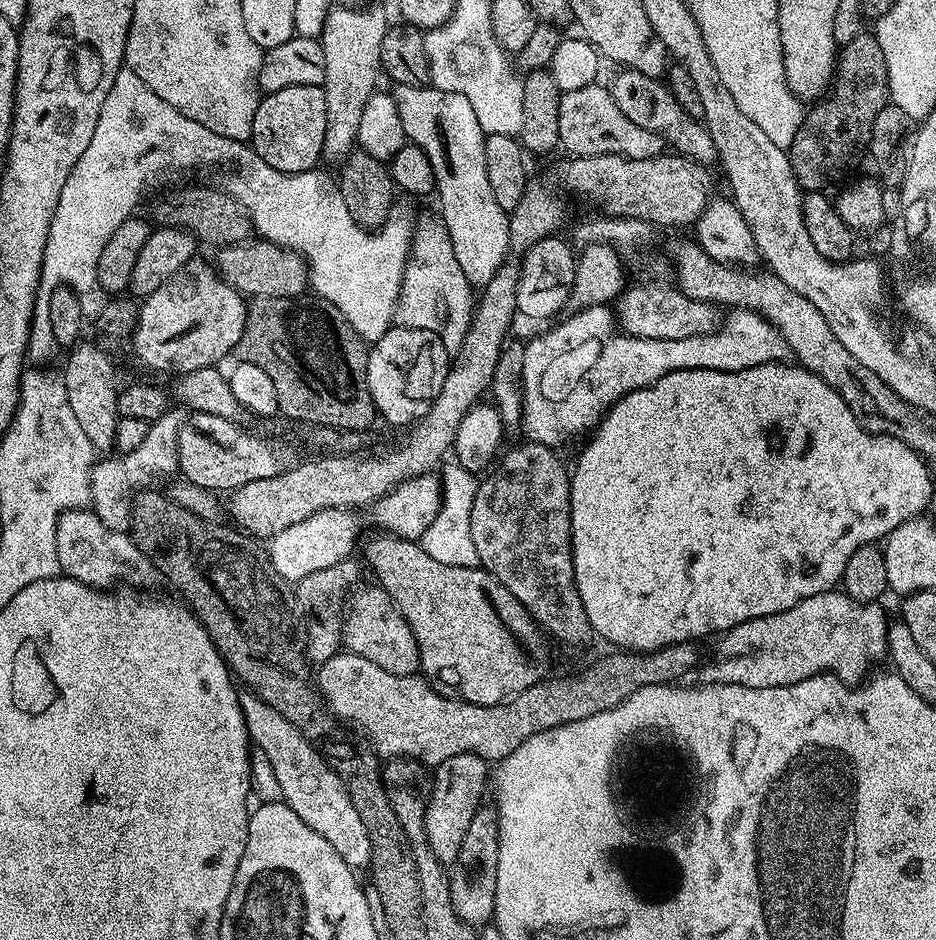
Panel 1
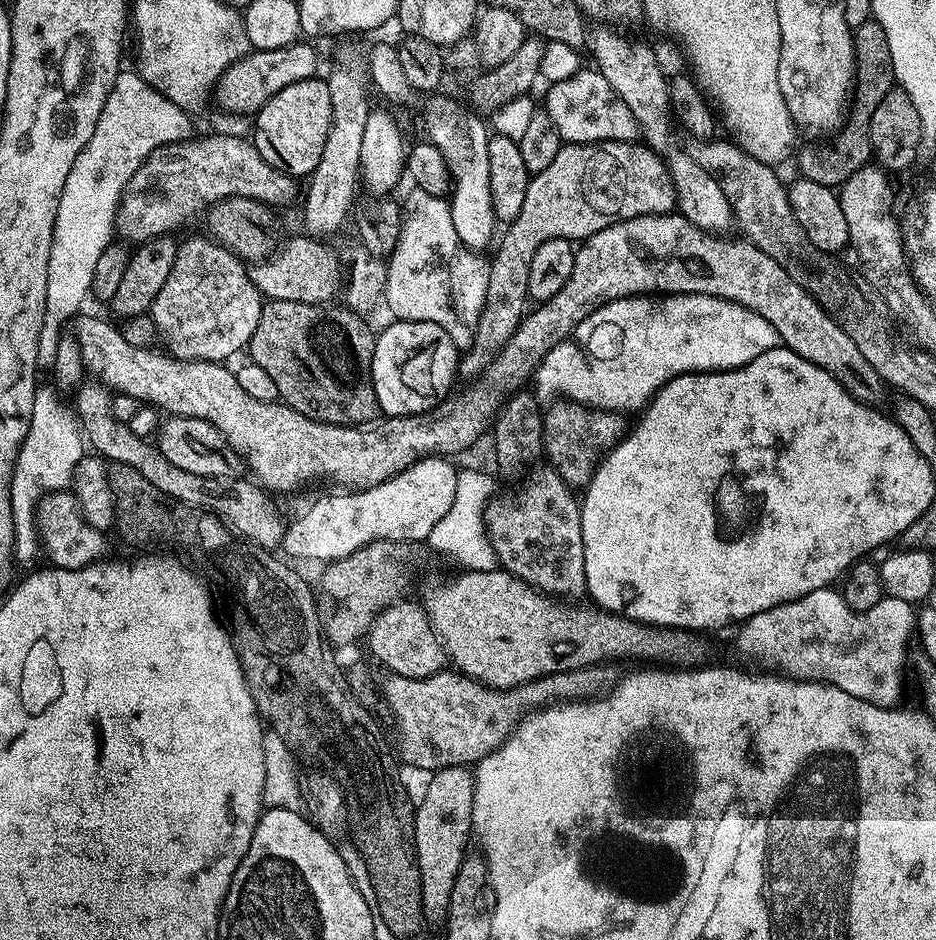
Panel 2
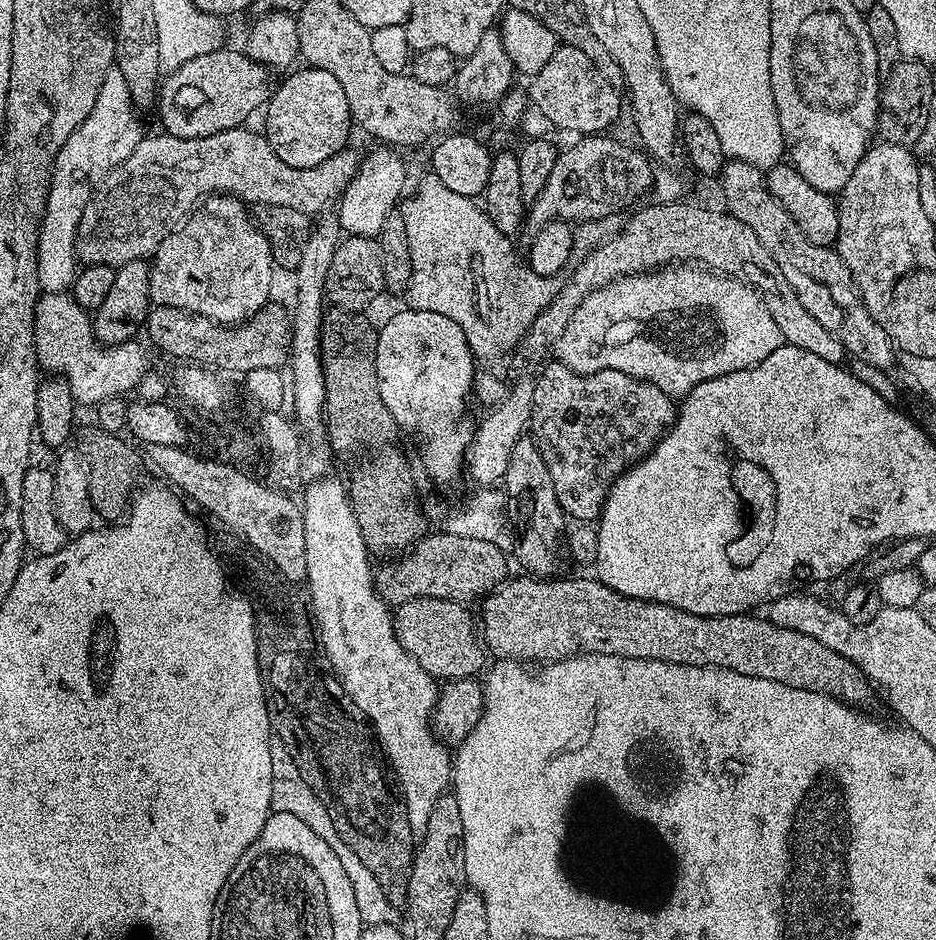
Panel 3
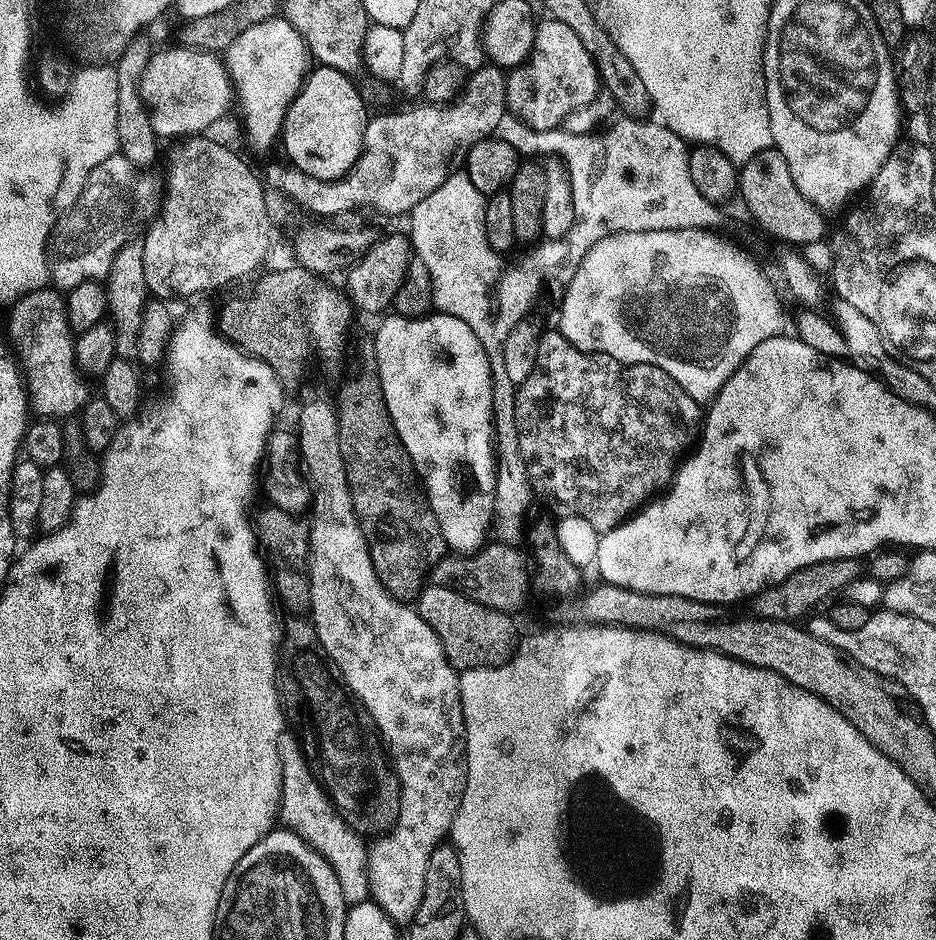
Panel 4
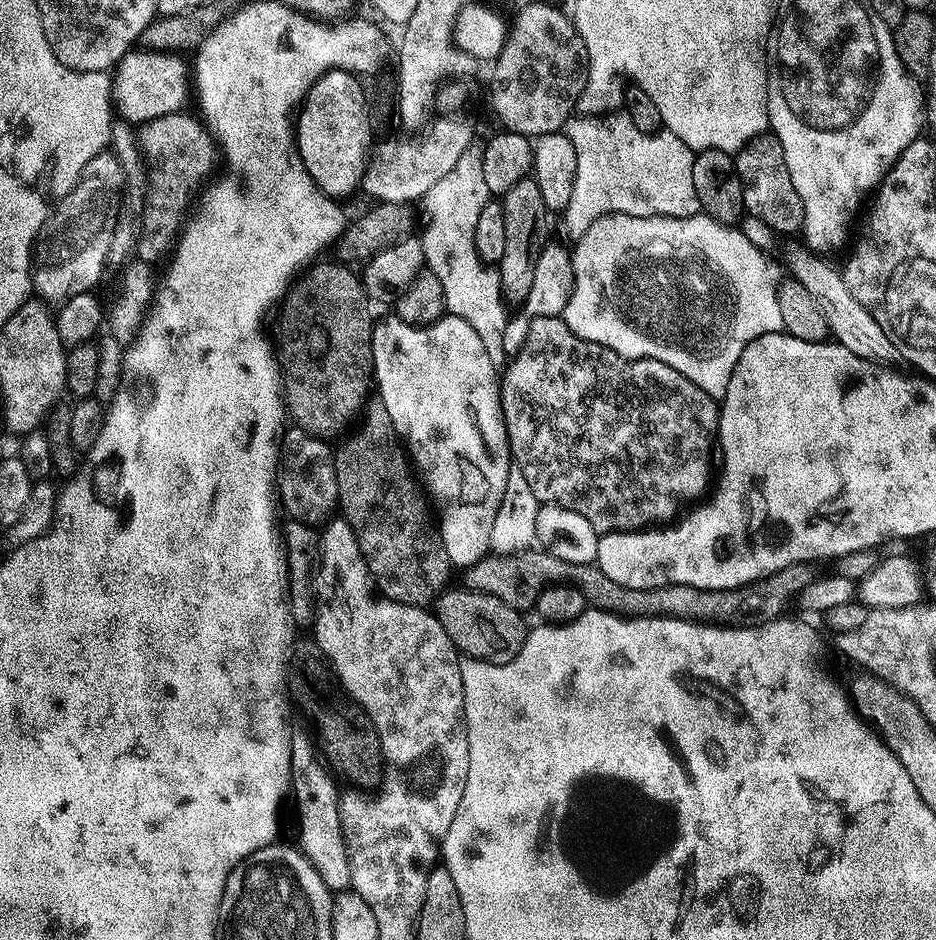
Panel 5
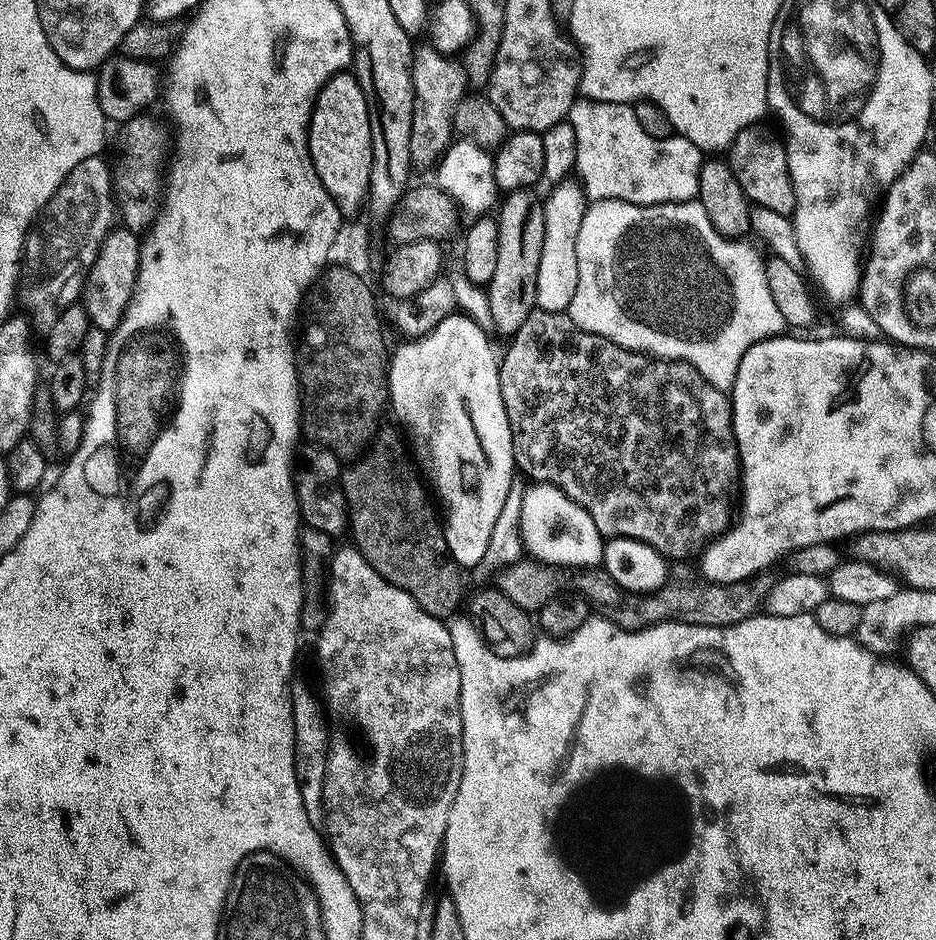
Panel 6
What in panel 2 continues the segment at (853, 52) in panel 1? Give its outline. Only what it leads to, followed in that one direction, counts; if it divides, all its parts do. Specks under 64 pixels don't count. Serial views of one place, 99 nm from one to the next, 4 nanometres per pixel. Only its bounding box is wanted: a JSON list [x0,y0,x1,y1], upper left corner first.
[799,18,896,189]

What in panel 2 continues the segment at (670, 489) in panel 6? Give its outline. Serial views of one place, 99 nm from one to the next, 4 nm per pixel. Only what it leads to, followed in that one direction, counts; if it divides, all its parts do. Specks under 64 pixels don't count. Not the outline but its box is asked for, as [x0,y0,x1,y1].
[543,398,626,490]

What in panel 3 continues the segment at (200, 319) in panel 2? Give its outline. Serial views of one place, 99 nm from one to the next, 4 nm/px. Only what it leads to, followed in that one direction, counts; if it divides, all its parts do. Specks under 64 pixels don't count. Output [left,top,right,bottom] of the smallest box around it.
[150,194,274,326]

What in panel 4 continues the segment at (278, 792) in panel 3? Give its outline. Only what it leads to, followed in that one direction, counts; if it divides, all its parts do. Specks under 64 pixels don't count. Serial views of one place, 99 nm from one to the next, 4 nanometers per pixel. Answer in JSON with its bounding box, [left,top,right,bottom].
[278,730,372,906]

